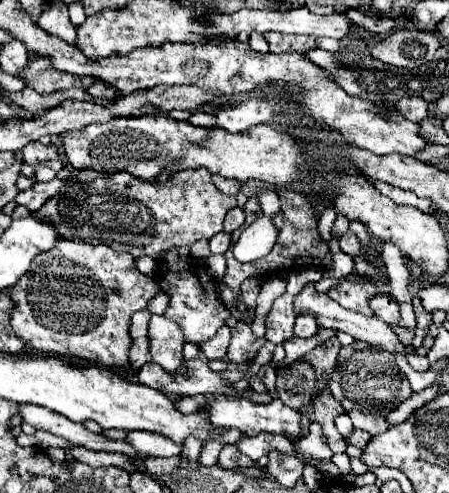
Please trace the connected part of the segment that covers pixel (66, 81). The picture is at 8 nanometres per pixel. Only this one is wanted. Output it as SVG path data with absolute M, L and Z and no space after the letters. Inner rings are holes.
M38 57L34 61L28 63L26 71L22 71L22 75L26 79L26 85L36 89L38 93L54 93L54 91L62 91L62 89L88 89L94 81L94 77L76 77L72 73L64 73L64 71L54 71L54 67L50 67L50 59L46 57Z

